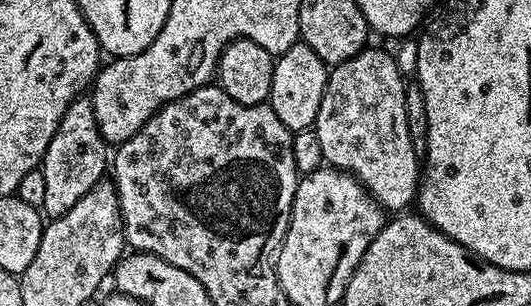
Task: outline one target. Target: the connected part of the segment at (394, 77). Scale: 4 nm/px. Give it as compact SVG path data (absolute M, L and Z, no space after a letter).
M372 47L360 49L351 59L329 69L327 87L323 91L323 103L319 103L319 115L315 122L319 147L323 149L324 164L342 169L344 173L356 177L370 197L385 211L408 210L414 204L419 182L423 176L419 155L411 143L411 135L407 127L406 84L406 78L401 78L401 69L391 54Z

